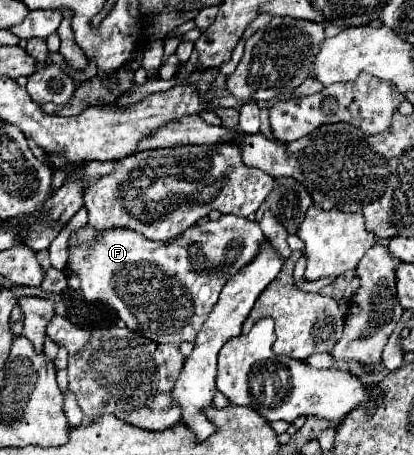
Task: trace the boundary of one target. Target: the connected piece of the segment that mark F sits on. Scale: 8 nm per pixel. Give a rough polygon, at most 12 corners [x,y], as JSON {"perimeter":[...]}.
{"perimeter":[[230,213],[170,241],[76,229],[68,273],[150,341],[194,341],[266,245]]}

